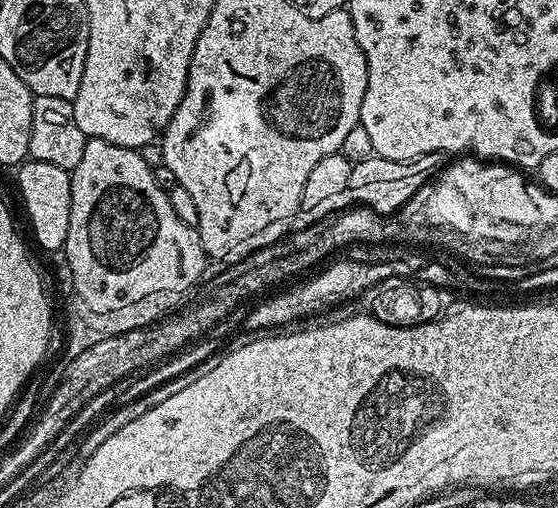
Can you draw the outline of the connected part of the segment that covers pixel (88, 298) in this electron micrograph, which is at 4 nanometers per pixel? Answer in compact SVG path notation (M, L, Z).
M104 140L87 141L81 162L71 171L69 234L63 243L71 284L75 287L73 292L82 304L89 303L102 311L119 308L128 301L147 296L147 292L159 292L159 288L171 288L171 292L184 289L188 293L194 289L194 284L209 267L209 261L203 253L198 231L185 226L185 222L173 214L167 194L168 189L157 186L157 178L138 150L113 146L113 142Z

